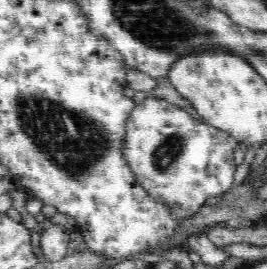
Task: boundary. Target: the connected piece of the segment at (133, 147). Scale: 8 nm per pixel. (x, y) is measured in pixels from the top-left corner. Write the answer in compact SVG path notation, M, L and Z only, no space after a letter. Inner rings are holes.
M147 96L129 116L124 156L137 182L158 203L169 205L175 217L197 214L210 196L231 188L237 164L233 153L238 144L223 129L208 125L166 100Z

